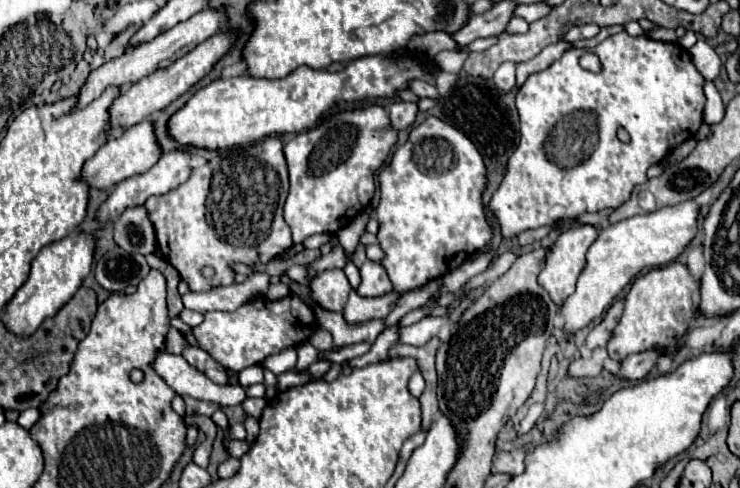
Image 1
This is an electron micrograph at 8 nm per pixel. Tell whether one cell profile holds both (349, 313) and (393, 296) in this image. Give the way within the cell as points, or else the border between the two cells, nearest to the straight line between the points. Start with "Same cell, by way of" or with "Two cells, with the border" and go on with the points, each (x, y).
Same cell, by way of (370, 304)

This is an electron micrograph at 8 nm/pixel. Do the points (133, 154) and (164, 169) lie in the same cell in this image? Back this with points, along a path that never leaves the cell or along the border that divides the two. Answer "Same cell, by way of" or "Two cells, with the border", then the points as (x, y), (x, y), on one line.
Two cells, with the border (111, 190), (113, 186), (121, 183), (124, 179), (134, 175), (141, 175), (148, 171), (148, 169), (151, 169), (163, 154)

